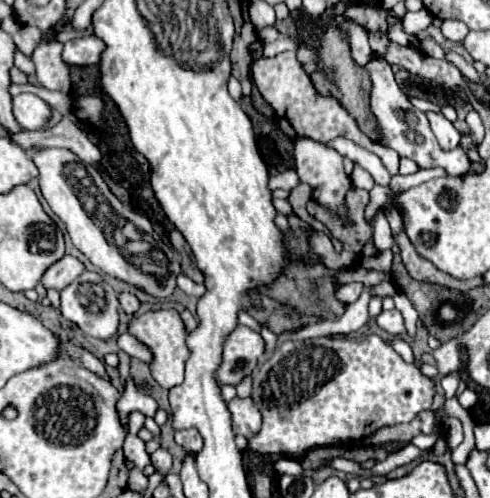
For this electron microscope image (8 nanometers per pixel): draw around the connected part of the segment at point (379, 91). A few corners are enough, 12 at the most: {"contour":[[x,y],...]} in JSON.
{"contour":[[371,58],[371,112],[383,144],[421,168],[467,174],[465,150],[443,152],[391,66]]}

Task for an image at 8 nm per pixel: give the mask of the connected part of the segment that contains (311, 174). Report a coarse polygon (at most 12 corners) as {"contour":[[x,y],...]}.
{"contour":[[295,140],[301,182],[313,200],[345,210],[351,180],[343,156],[323,142]]}

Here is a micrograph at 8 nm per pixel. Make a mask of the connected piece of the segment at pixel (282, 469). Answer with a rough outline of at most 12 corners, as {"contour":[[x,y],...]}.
{"contour":[[282,456],[275,469],[280,474],[302,475],[300,462]]}

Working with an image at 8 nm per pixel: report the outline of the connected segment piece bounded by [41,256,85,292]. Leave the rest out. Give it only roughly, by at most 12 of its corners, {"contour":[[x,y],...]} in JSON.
{"contour":[[65,256],[43,274],[47,290],[61,292],[83,270],[77,258]]}

